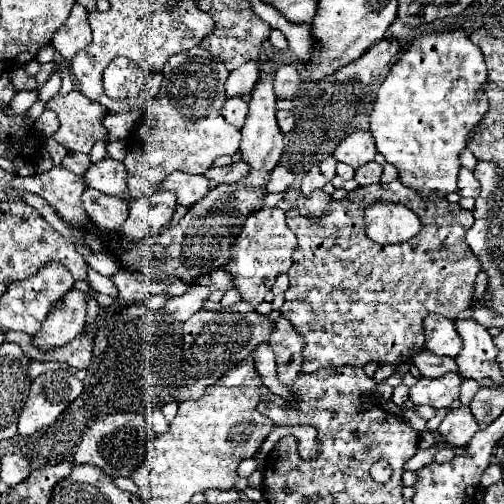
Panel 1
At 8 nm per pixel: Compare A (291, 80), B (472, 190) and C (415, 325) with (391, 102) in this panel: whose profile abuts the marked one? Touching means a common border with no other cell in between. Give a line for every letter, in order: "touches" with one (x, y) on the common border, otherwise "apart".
A: apart
B: touches (457, 178)
C: touches (417, 191)

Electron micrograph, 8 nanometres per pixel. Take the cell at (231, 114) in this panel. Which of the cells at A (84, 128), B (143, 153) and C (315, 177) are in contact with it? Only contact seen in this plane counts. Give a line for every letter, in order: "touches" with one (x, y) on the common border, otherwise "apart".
A: apart
B: touches (224, 117)
C: apart

